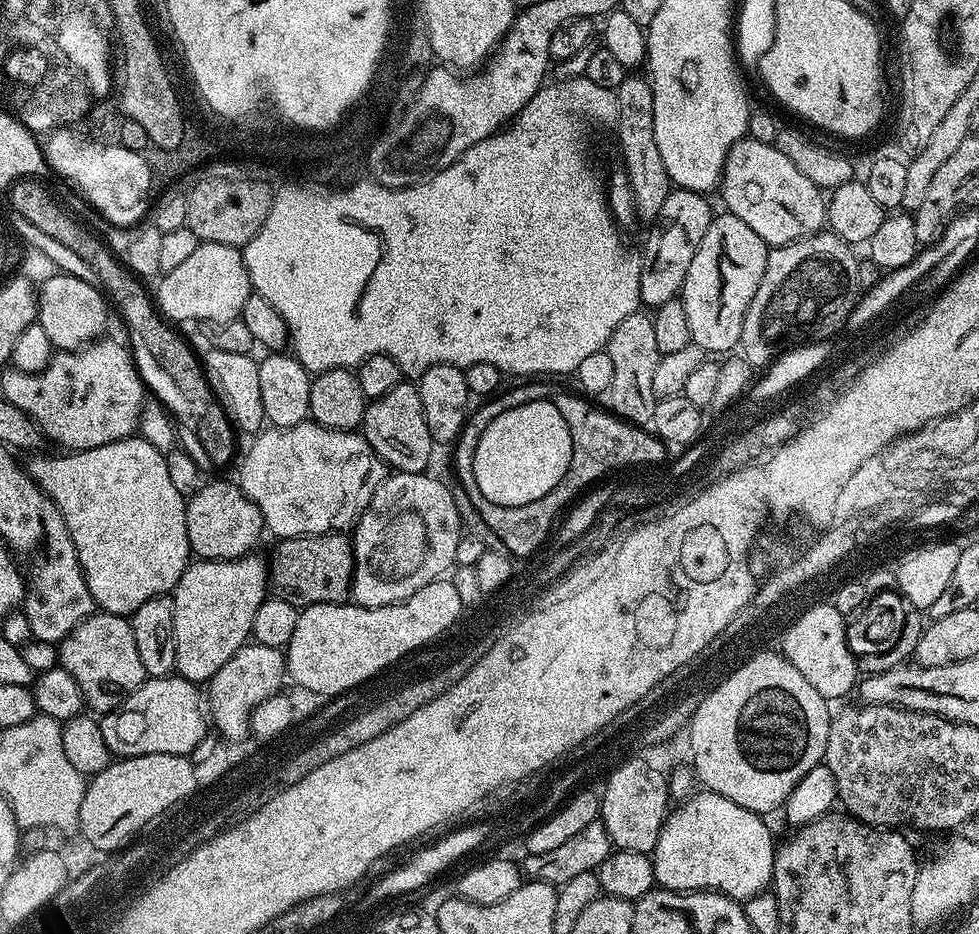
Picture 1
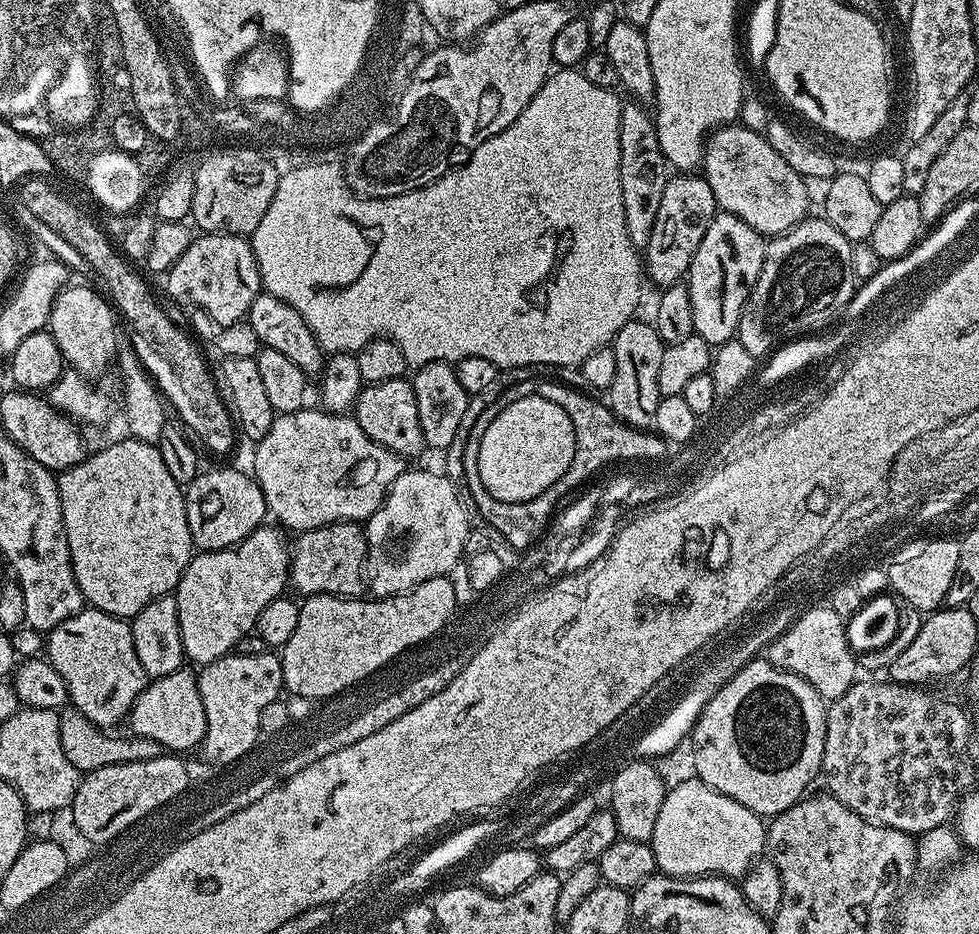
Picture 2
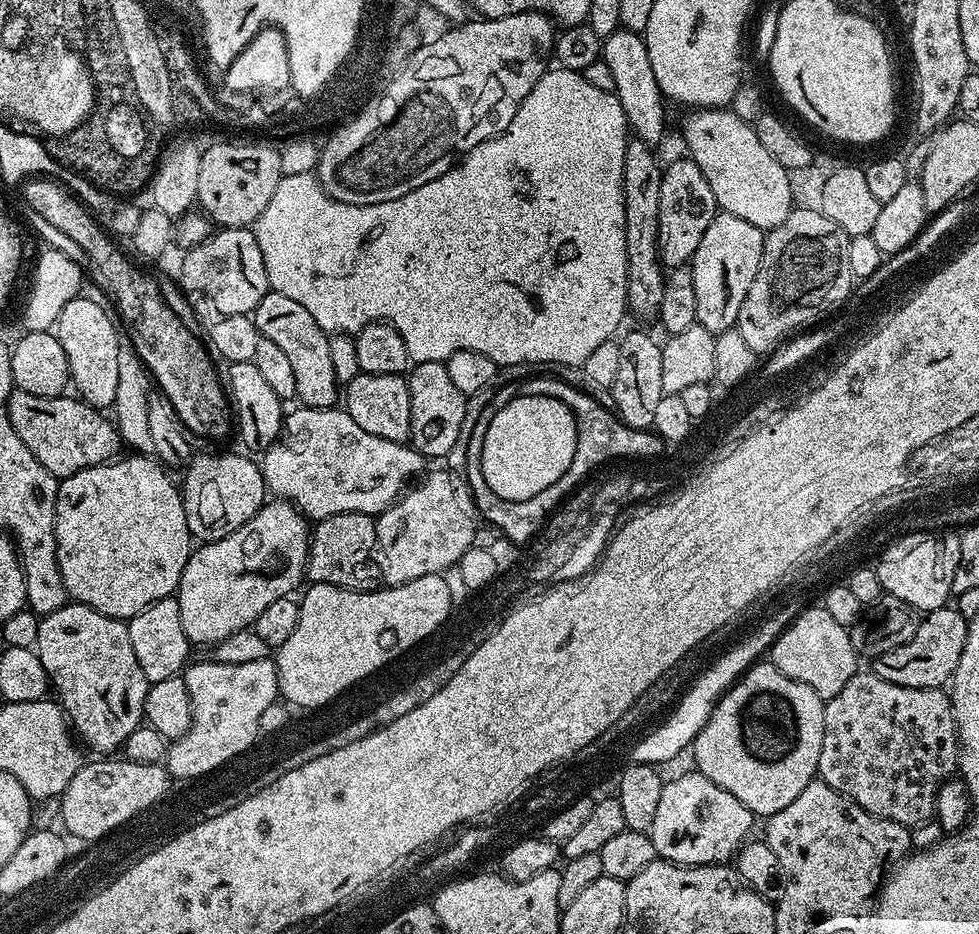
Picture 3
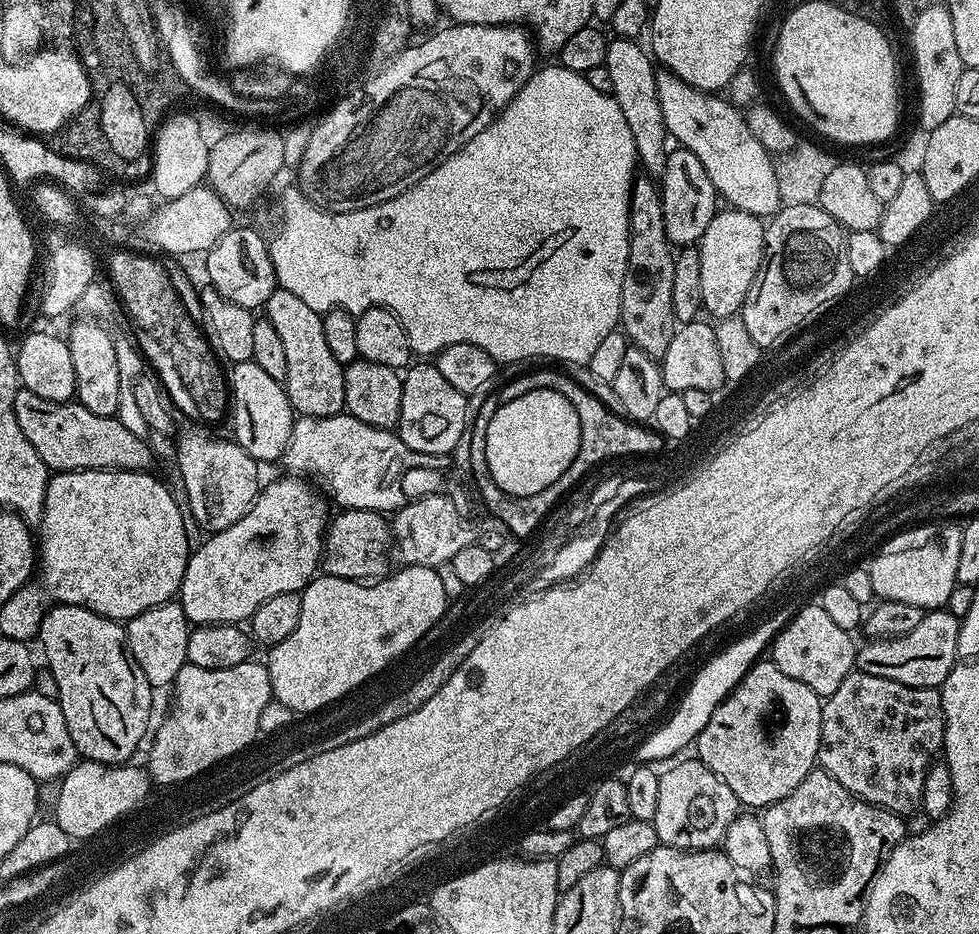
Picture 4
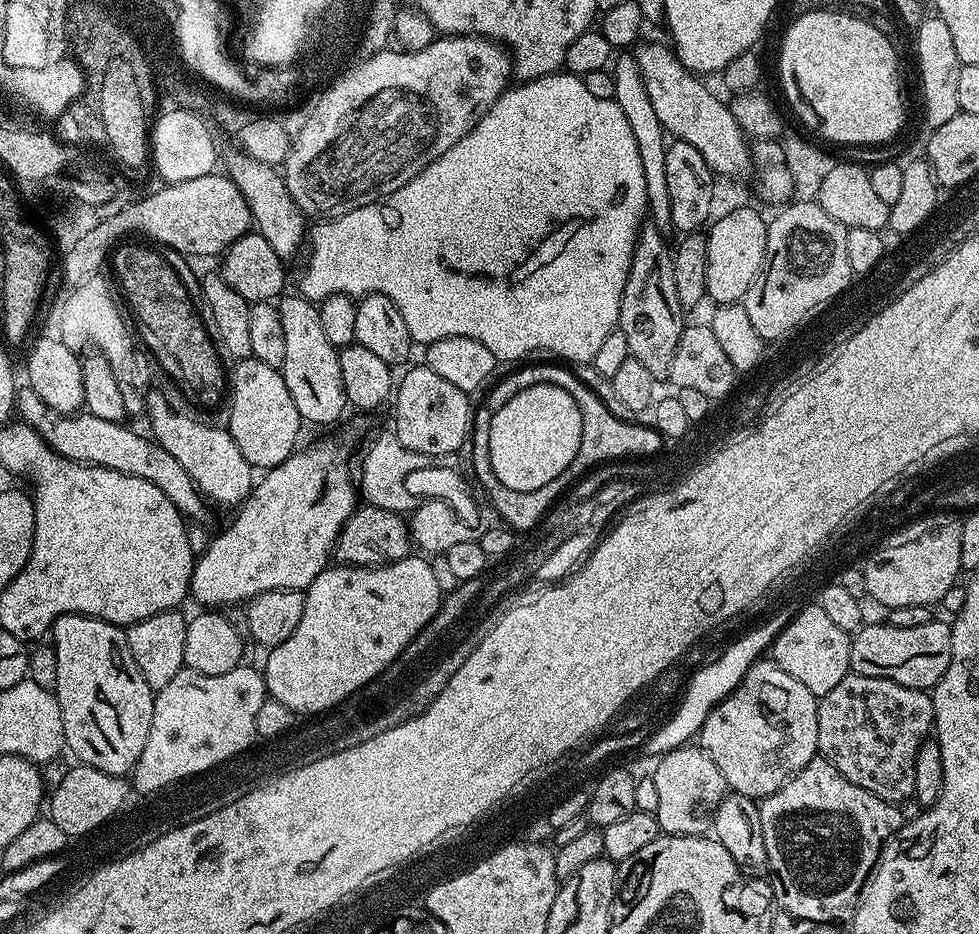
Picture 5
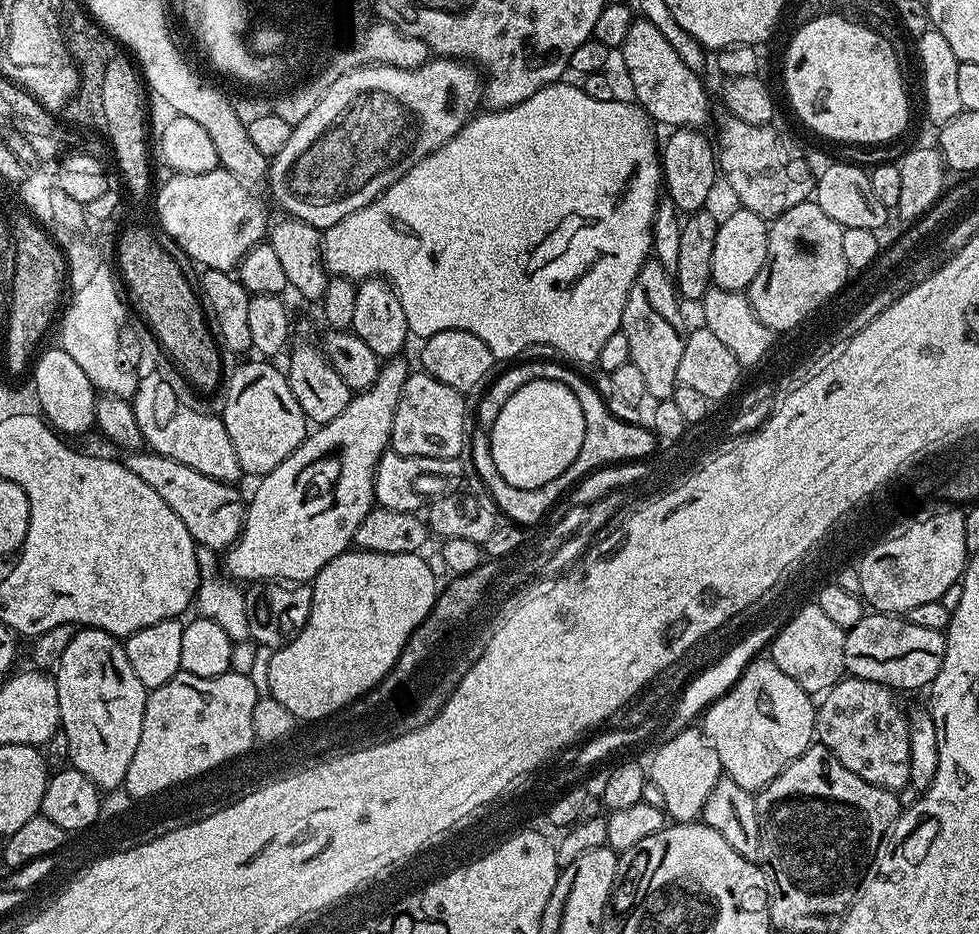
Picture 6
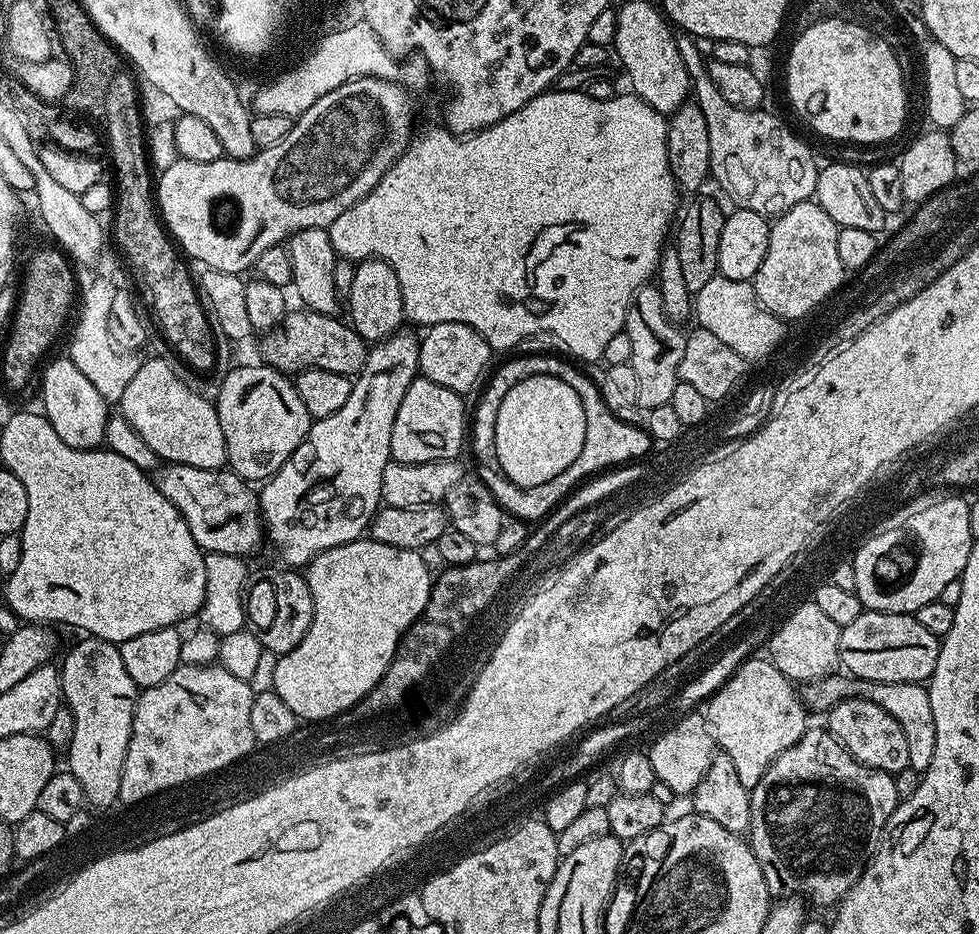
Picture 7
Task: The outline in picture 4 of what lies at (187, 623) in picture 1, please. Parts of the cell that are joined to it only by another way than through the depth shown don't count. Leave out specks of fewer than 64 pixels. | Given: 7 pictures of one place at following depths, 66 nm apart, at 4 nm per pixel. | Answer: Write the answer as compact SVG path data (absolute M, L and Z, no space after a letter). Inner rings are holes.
M288 479L292 480L272 480L269 484L267 481L249 512L242 514L234 526L211 533L204 544L189 555L178 593L178 602L182 610L186 610L189 625L243 625L251 621L254 610L258 610L262 602L274 598L274 594L299 594L317 575L324 554L324 533L330 519L329 501L307 479Z

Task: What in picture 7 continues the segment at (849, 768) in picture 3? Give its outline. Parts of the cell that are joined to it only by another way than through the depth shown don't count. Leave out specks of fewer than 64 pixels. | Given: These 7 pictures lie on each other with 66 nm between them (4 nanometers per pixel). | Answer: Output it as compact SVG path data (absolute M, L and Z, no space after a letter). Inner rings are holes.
M851 696L849 700L838 702L828 709L826 719L827 731L859 764L893 774L900 774L908 768L910 746L906 746L906 734L902 734L902 726L898 726L898 722L894 722L894 718L886 714L878 702L864 696Z

